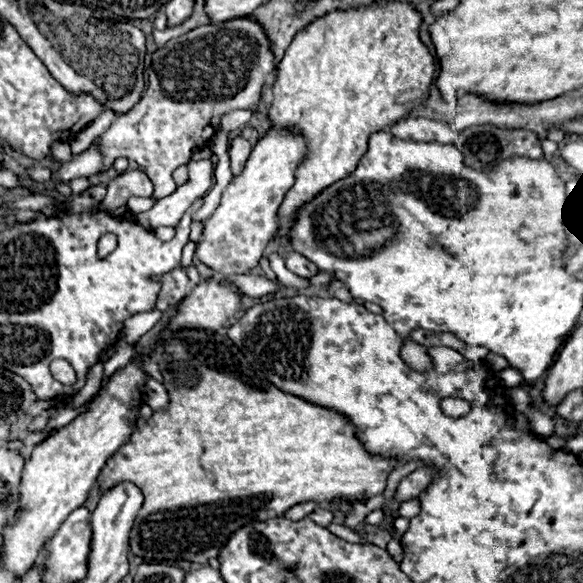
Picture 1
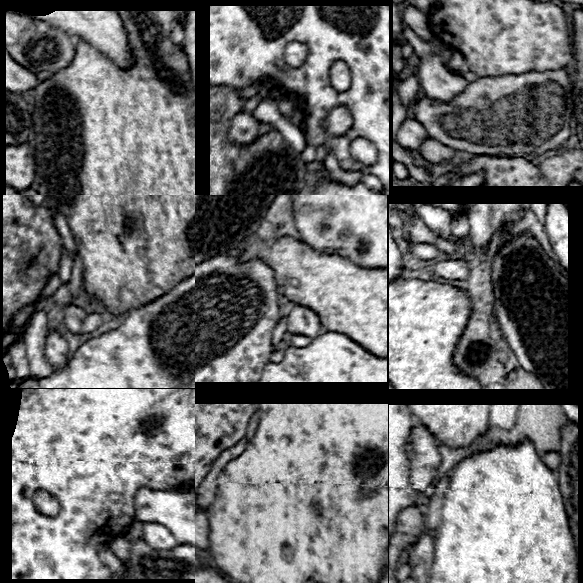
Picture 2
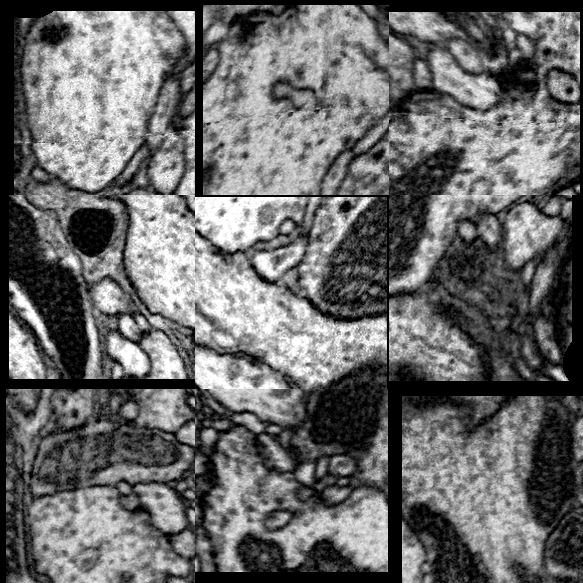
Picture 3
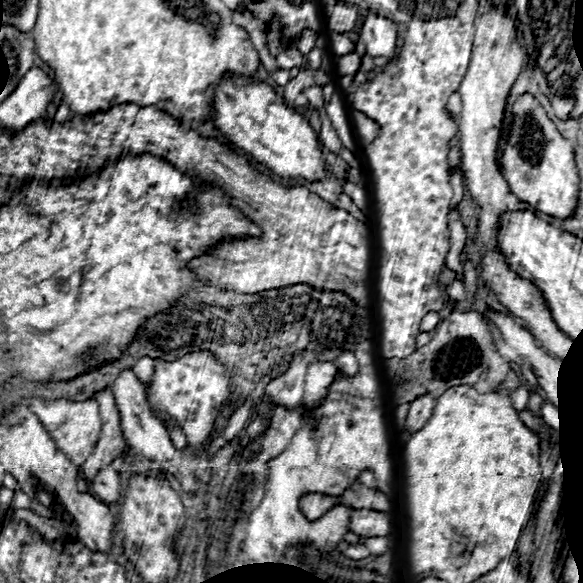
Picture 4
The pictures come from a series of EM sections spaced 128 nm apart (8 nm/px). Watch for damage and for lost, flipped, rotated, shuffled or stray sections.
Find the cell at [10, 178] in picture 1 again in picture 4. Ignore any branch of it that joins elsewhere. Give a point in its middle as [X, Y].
[379, 35]

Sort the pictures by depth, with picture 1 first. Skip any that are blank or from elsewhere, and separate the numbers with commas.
1, 2, 3, 4

